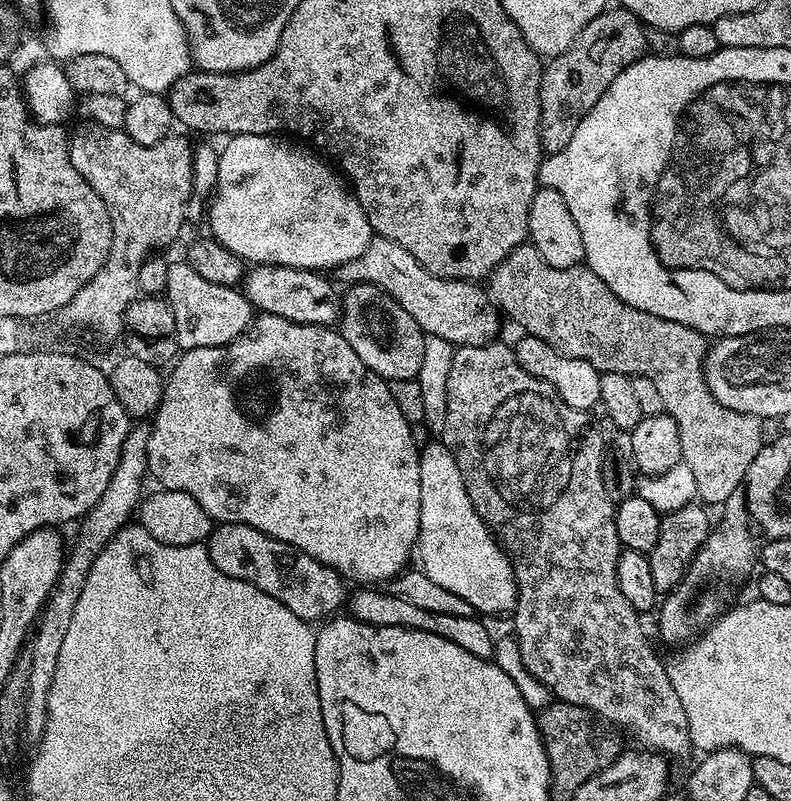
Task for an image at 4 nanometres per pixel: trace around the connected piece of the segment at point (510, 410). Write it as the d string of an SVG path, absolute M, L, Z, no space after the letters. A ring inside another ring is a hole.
M500 343L466 344L453 351L450 378L446 381L446 422L442 443L450 450L450 454L454 454L458 470L462 470L462 482L466 486L466 494L470 494L470 502L474 502L474 510L478 510L478 514L484 519L512 564L516 579L516 611L511 613L510 620L513 630L516 631L514 639L522 654L522 662L526 670L530 670L530 674L538 678L538 682L548 687L548 691L557 701L583 708L585 712L601 721L609 720L613 729L621 733L629 732L640 743L637 745L641 749L658 752L665 758L691 753L693 746L690 726L686 722L686 710L682 710L682 698L678 698L678 693L674 691L665 661L660 661L659 654L652 649L652 644L640 625L641 613L636 612L634 606L626 602L622 590L618 590L618 558L622 549L616 529L616 504L606 494L606 486L602 482L602 462L606 455L604 436L588 421L588 412L574 410L574 406L566 406L566 402L562 402L558 390L554 390L550 382L542 382L534 378L534 374L526 374L526 370L518 366L515 351L509 345L507 348Z

